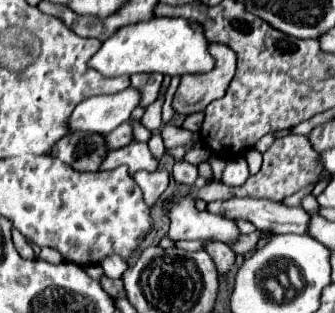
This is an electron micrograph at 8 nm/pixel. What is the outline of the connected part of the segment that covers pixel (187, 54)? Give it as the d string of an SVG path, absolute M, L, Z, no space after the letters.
M150 18L150 20L142 20L130 26L122 26L116 30L116 34L112 34L102 48L92 56L90 66L96 68L100 74L104 76L130 76L136 72L160 72L160 74L190 74L190 72L208 72L214 68L214 58L208 52L208 38L204 36L204 26L202 24L194 24L186 18Z

